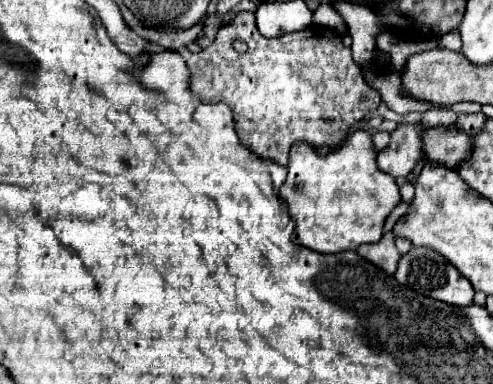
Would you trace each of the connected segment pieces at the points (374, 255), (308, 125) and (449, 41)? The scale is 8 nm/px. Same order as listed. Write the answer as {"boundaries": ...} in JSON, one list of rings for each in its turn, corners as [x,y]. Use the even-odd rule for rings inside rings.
{"boundaries":[[[[386,234],[382,236],[380,242],[374,242],[374,244],[362,244],[358,248],[358,254],[362,258],[366,258],[368,262],[376,264],[378,268],[382,268],[384,272],[388,274],[394,274],[396,270],[396,264],[400,260],[400,254],[394,246],[394,236],[392,234]]],[[[238,12],[230,24],[220,26],[214,42],[208,48],[198,54],[190,54],[188,48],[182,46],[178,54],[184,58],[190,70],[192,94],[196,94],[204,104],[228,104],[232,108],[240,144],[256,156],[282,166],[294,142],[336,148],[348,128],[354,122],[374,114],[380,104],[380,92],[364,82],[360,66],[352,58],[352,50],[342,44],[342,36],[336,30],[326,26],[310,26],[288,36],[264,38],[258,32],[254,12]],[[234,40],[242,40],[248,46],[244,54],[236,52]]],[[[456,31],[445,34],[438,39],[438,45],[453,51],[460,52],[462,47],[460,34]]]]}

